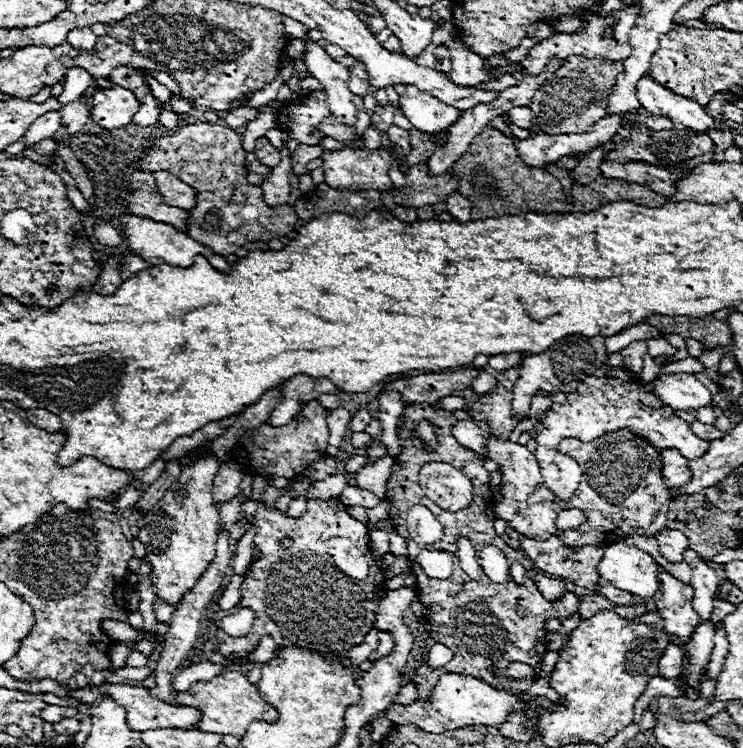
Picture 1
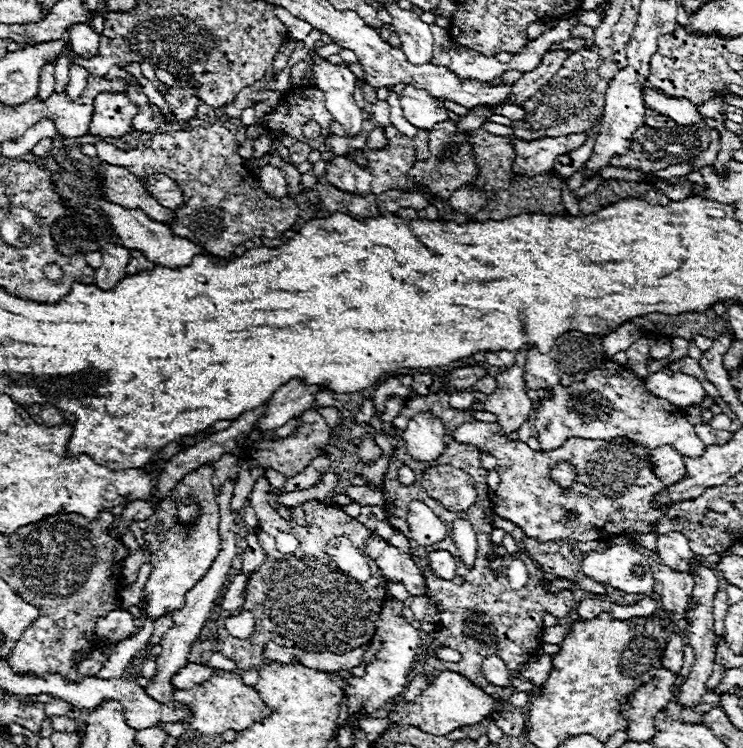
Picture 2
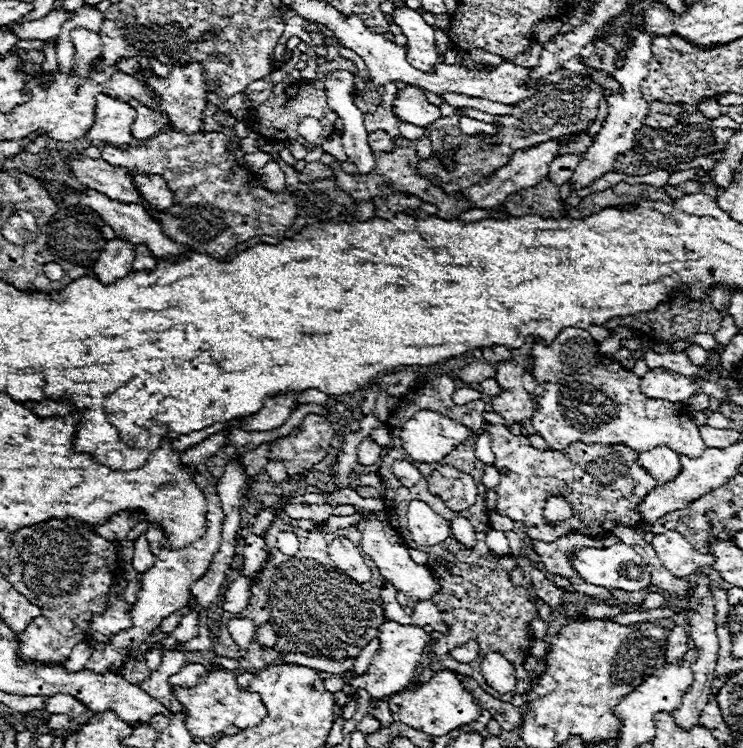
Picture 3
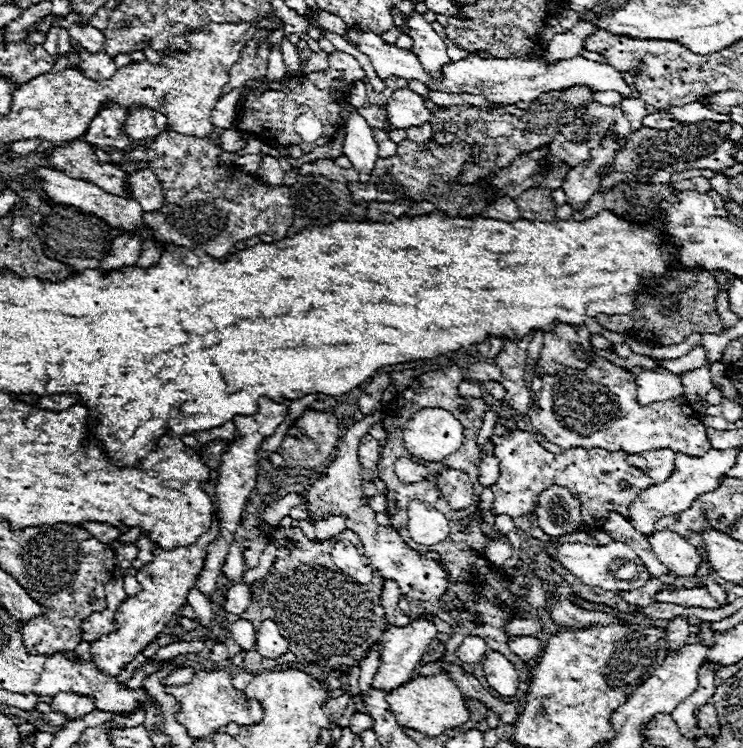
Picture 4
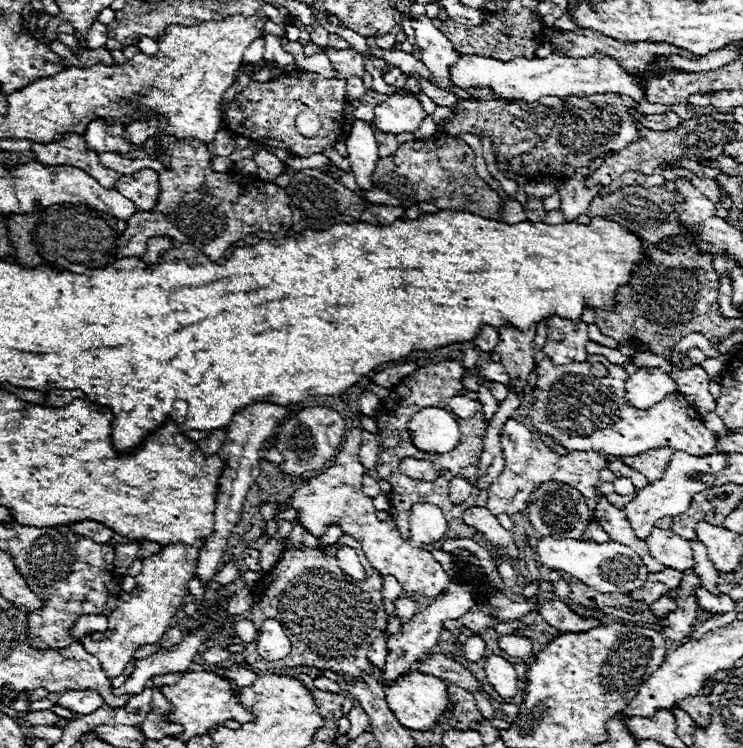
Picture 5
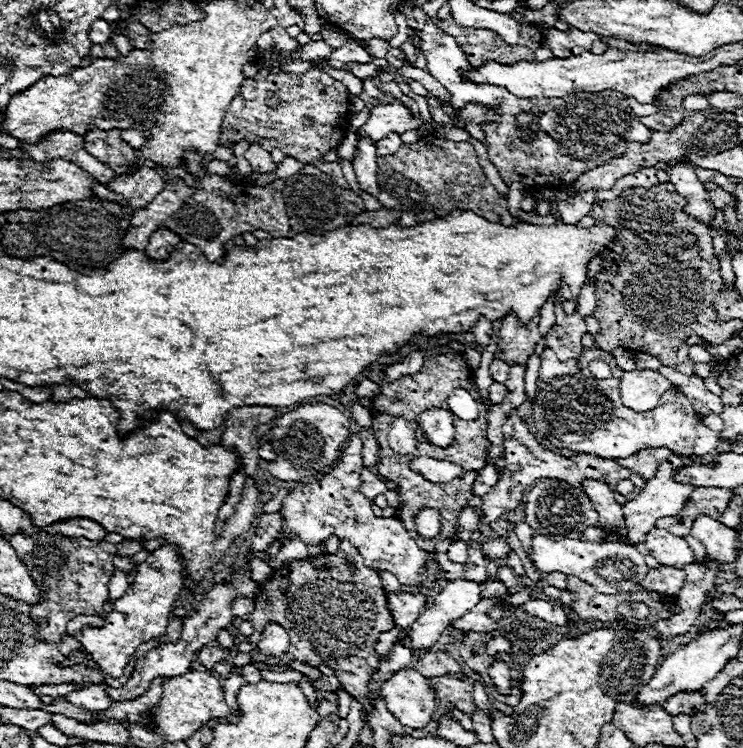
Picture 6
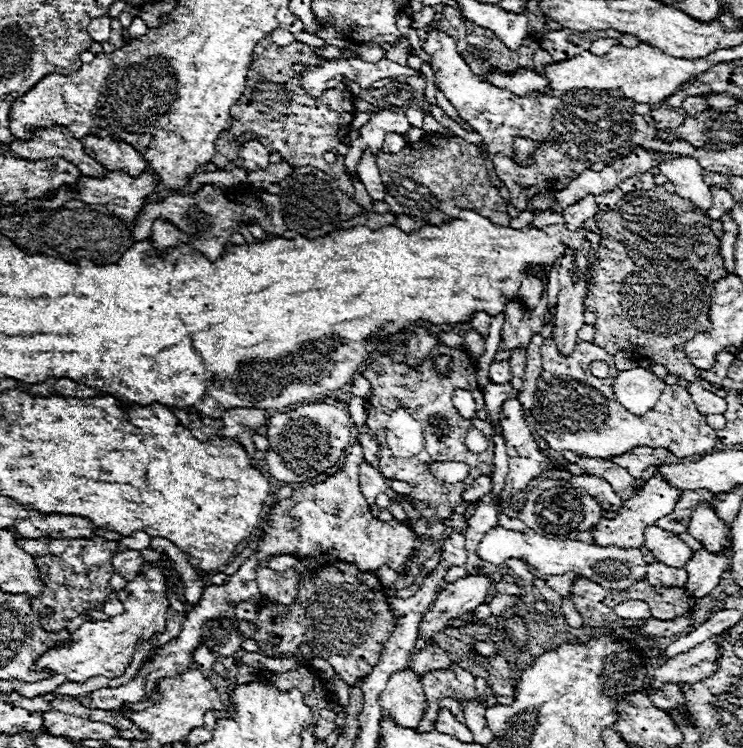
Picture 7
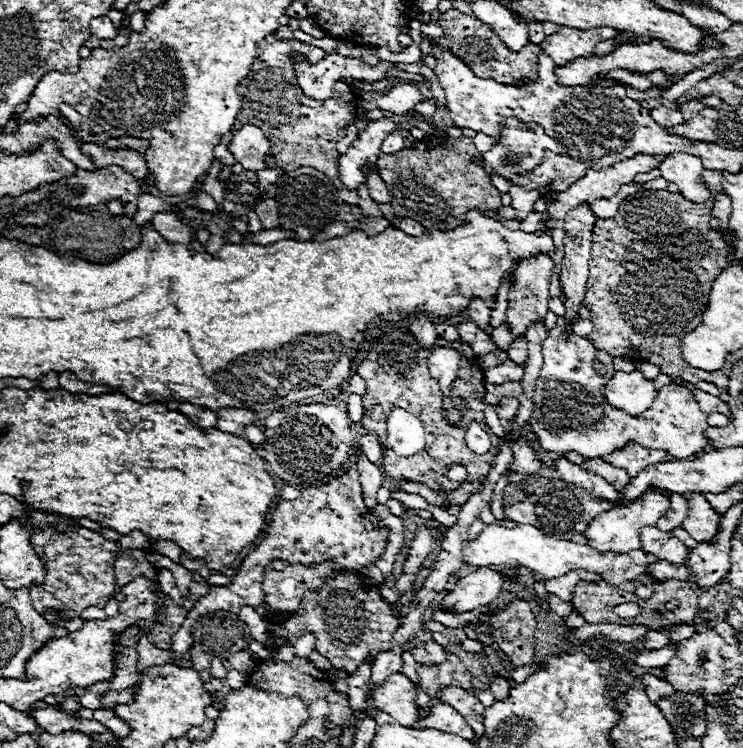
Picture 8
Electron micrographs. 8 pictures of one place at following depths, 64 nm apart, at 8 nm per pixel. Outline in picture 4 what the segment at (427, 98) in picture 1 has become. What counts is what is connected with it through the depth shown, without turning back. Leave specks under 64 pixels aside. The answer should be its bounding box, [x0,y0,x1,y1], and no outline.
[386,88,434,130]

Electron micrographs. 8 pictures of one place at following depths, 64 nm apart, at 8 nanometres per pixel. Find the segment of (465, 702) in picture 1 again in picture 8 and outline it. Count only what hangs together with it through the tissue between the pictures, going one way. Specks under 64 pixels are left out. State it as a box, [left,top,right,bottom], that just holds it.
[372,672,418,728]

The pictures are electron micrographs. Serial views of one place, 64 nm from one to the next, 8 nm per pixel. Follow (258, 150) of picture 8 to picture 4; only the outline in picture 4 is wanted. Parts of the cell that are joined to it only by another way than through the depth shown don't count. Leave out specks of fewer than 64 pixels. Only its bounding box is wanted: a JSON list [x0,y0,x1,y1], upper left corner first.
[256,156,284,188]

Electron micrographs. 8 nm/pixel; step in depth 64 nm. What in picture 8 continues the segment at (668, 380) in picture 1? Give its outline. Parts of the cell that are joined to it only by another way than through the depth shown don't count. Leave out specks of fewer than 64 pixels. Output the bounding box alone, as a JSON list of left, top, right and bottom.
[606,370,658,416]

